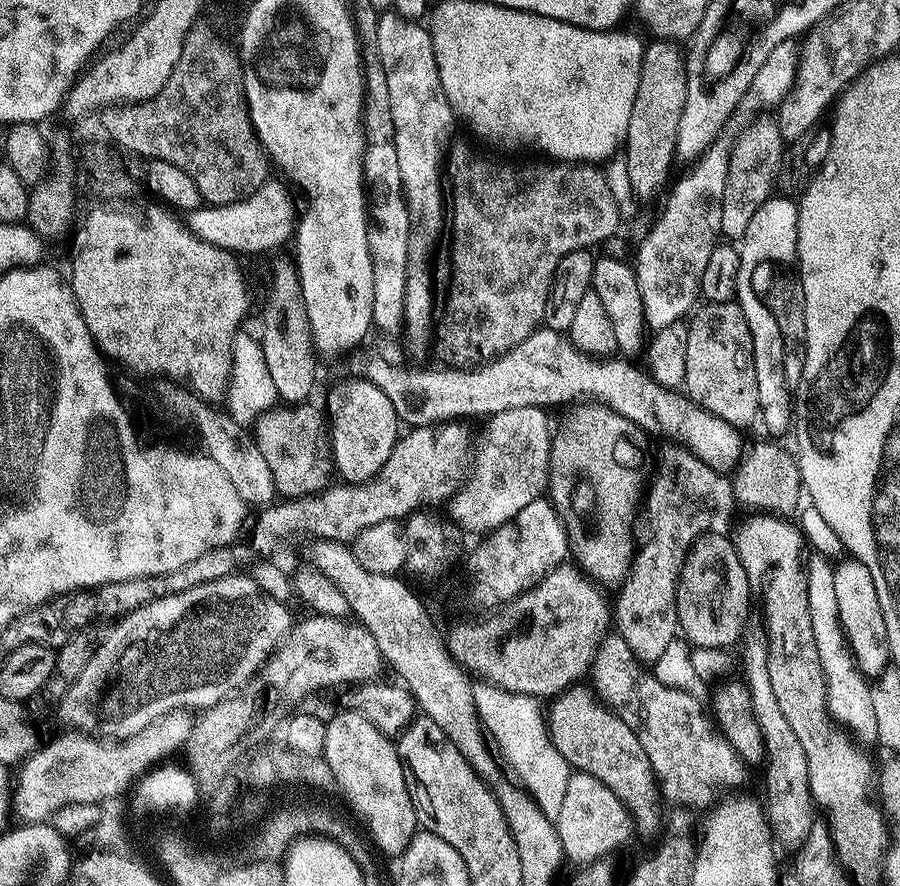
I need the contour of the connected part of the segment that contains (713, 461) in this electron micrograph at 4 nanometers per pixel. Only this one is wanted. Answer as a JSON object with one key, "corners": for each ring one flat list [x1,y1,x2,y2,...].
{"corners":[[541,326,537,328,535,332,531,332,531,334,528,337,526,337,525,340,523,340,522,342,518,342,516,345,513,346,513,348,509,348,507,352,499,353,499,355,497,355,495,358,487,362,481,363,479,366,473,367,473,368,476,368,473,370,473,372,464,372,468,370,465,370,463,367,460,367,460,366,443,366,444,368,399,368,398,365,391,364,391,362,388,361,387,358,384,356,372,356,369,358,368,361,365,362,364,372,362,372,362,376,363,376,363,379,370,381,370,383,372,383,374,386,378,386,378,390,382,390,382,394,386,394,386,398,390,398,390,406,394,406,394,410,396,411,397,418,401,420,401,422,403,422,405,425,411,426,412,428,427,428,429,426,440,426,445,422,454,422,454,421,457,421,459,418,464,418,460,416,481,416,481,418,487,418,489,416,493,416,494,414,498,414,502,410,514,410,515,408,521,408,522,406,534,406,535,408,543,408,545,410,548,410,548,409,551,409,550,408,551,404,564,404,563,406,566,406,566,405,569,405,571,402,577,401,579,398,591,398,593,401,608,405,609,408,613,408,614,411,622,414,623,417,630,418,632,422,634,422,637,426,639,426,639,428,644,429,645,432,649,434,655,434,655,432,661,432,662,435,668,436,664,438,671,438,673,441,675,441,675,443,681,444,681,446,683,446,684,448,689,448,690,451,692,451,692,453,694,453,699,460,701,460,702,462,706,462,706,466,710,466,718,474,724,474,724,472,728,472,728,471,729,471,728,473,731,473,733,469,735,469,737,465,740,464,742,460,742,448,740,450,740,436,742,436,741,429,735,428,734,426,730,426,730,422,722,422,722,418,718,418,714,414,710,414,707,410,705,410,705,408,699,408,696,405,696,403,692,399,690,399,687,396,687,394,685,394,683,391,677,390,675,388,667,388,666,386,662,386,661,384,659,384,658,381,653,380,651,375,649,375,649,373,645,371,643,367,641,367,641,369,635,368,635,366,632,365,635,363,633,363,631,359,628,359,628,358,619,358,620,360,612,360,612,359,616,359,616,358,597,358,595,355,589,354,587,352,582,352,580,351,579,348,576,347,575,344,572,343,571,339,569,339,569,337,565,335,565,333,555,332,554,330,550,330,549,328]]}

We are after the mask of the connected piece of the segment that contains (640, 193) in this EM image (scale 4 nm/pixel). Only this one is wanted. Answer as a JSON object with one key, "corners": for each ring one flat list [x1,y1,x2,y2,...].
{"corners":[[653,39,644,49,642,70,638,78,638,94,630,110,630,126,622,145,622,159,629,171,630,184,637,197,652,196,668,178,676,160,678,122,682,106,686,106,685,53,679,43]]}

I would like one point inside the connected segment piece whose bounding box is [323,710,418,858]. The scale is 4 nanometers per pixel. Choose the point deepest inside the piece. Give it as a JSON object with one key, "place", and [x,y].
{"place":[364,762]}

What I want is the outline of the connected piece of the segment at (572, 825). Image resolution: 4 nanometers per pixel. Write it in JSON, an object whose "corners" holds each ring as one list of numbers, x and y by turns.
{"corners":[[573,771,572,776,566,782,566,794,562,797,562,810,558,810,558,818,554,822,556,833,562,842,565,861,576,863,576,866,591,864,607,857,607,852,612,851,618,844,624,844,631,836,634,836,632,817,629,816,624,804,616,797,598,778,594,778,585,772]]}

